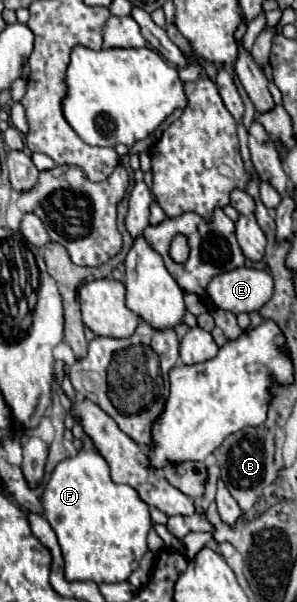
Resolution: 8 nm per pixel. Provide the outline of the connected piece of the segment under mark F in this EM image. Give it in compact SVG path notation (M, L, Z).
M80 422L74 424L72 434L74 434L74 438L82 440L82 448L78 450L78 454L74 458L66 458L56 466L56 470L52 472L44 492L40 496L40 502L44 508L44 518L54 528L58 542L62 546L62 556L66 562L64 576L70 582L74 582L74 580L90 580L96 584L124 582L138 568L142 556L148 550L146 538L152 528L148 504L136 494L136 490L132 486L112 482L106 460L100 456L96 446L92 446L92 438L88 438L88 434L84 434L84 430L80 430Z

